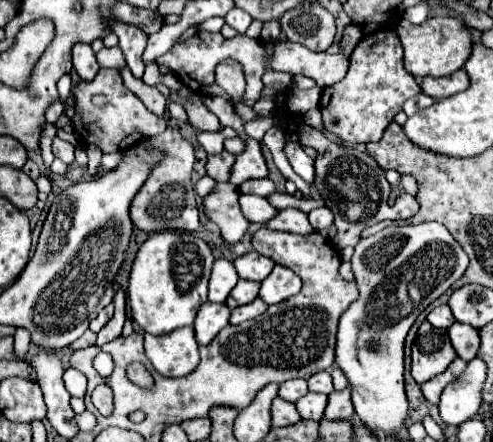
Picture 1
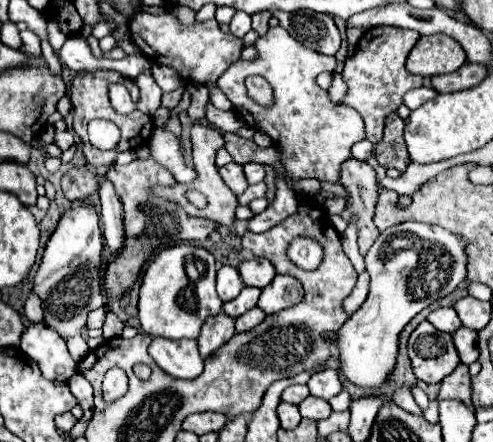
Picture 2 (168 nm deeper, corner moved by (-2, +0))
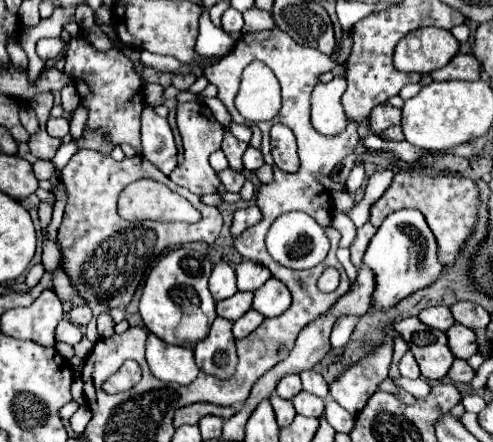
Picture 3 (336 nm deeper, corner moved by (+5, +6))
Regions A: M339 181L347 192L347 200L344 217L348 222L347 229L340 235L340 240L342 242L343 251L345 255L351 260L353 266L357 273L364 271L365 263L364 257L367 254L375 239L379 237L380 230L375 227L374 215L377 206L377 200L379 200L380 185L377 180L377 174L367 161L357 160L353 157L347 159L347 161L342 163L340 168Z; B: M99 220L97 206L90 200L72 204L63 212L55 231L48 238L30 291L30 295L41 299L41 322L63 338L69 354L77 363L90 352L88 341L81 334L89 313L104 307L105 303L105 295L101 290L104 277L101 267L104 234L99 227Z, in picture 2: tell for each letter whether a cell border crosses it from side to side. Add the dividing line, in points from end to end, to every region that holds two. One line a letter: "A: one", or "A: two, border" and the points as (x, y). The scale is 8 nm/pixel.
A: two, border (348, 224), (350, 223), (355, 226), (358, 250), (364, 256)
B: one

